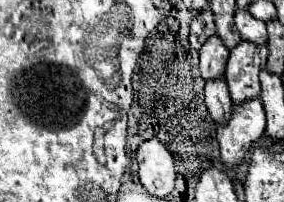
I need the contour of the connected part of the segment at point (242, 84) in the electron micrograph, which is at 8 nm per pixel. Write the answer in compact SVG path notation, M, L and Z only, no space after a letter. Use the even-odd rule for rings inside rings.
M242 40L236 48L230 50L230 58L226 64L226 82L232 96L232 102L244 102L254 96L260 96L258 74L266 66L268 48L250 44Z

